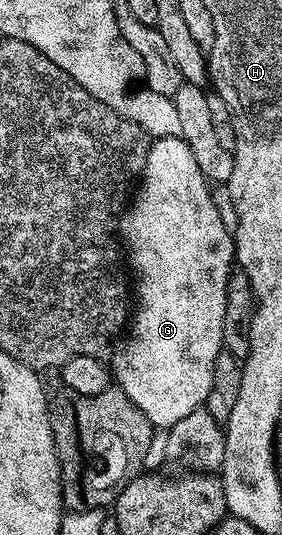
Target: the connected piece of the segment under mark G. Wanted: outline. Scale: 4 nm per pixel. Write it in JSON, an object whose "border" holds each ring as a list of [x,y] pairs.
{"border":[[[177,135],[154,139],[136,194],[120,216],[120,239],[132,272],[132,291],[136,303],[138,299],[138,312],[135,315],[133,312],[130,336],[129,331],[125,336],[126,344],[124,339],[113,352],[112,375],[136,409],[140,409],[140,413],[144,413],[158,429],[169,429],[205,404],[212,386],[213,366],[217,355],[224,350],[222,326],[226,290],[236,267],[234,236],[228,223],[226,227],[222,220],[210,190],[211,184],[204,173],[200,173],[200,165],[196,165],[196,157],[192,157],[192,149],[183,139]]]}

